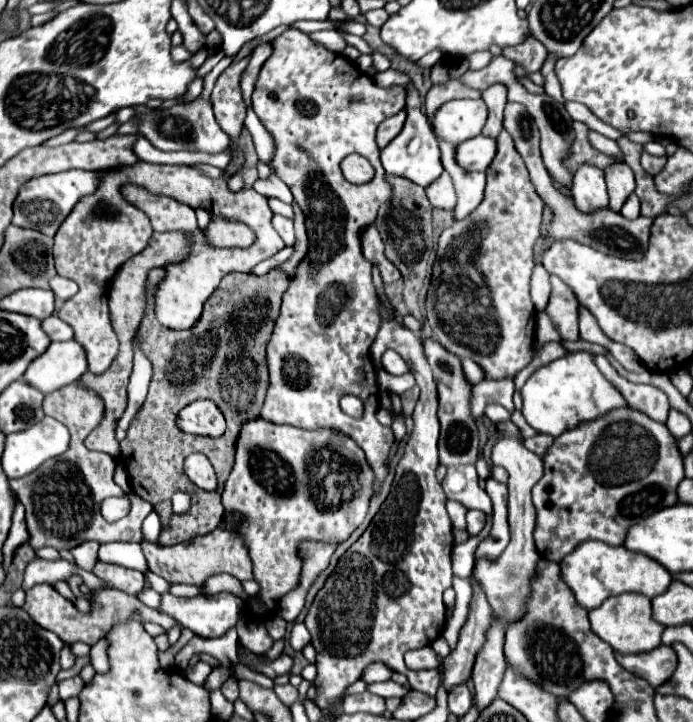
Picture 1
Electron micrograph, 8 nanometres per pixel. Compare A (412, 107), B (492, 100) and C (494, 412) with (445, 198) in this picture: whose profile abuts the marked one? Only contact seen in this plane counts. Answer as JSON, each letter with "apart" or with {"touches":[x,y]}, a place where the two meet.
{"A":{"touches":[434,179]},"B":"apart","C":"apart"}

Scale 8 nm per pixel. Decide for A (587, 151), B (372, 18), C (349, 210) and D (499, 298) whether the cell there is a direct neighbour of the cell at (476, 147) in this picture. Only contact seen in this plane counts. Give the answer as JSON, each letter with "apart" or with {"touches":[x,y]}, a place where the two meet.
{"A":"apart","B":"apart","C":"apart","D":{"touches":[493,156]}}

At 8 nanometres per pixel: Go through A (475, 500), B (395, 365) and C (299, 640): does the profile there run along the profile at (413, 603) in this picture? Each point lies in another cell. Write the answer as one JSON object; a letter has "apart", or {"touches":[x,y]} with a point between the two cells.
{"A":{"touches":[443,490]},"B":{"touches":[398,354]},"C":{"touches":[308,630]}}

